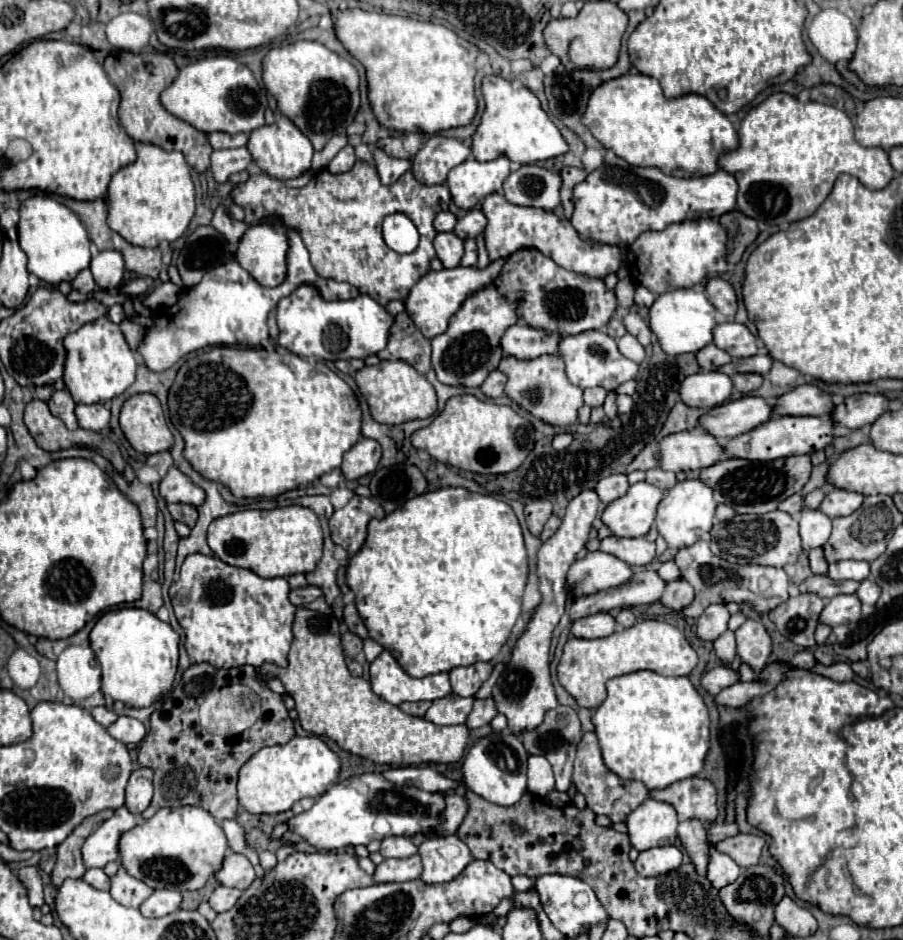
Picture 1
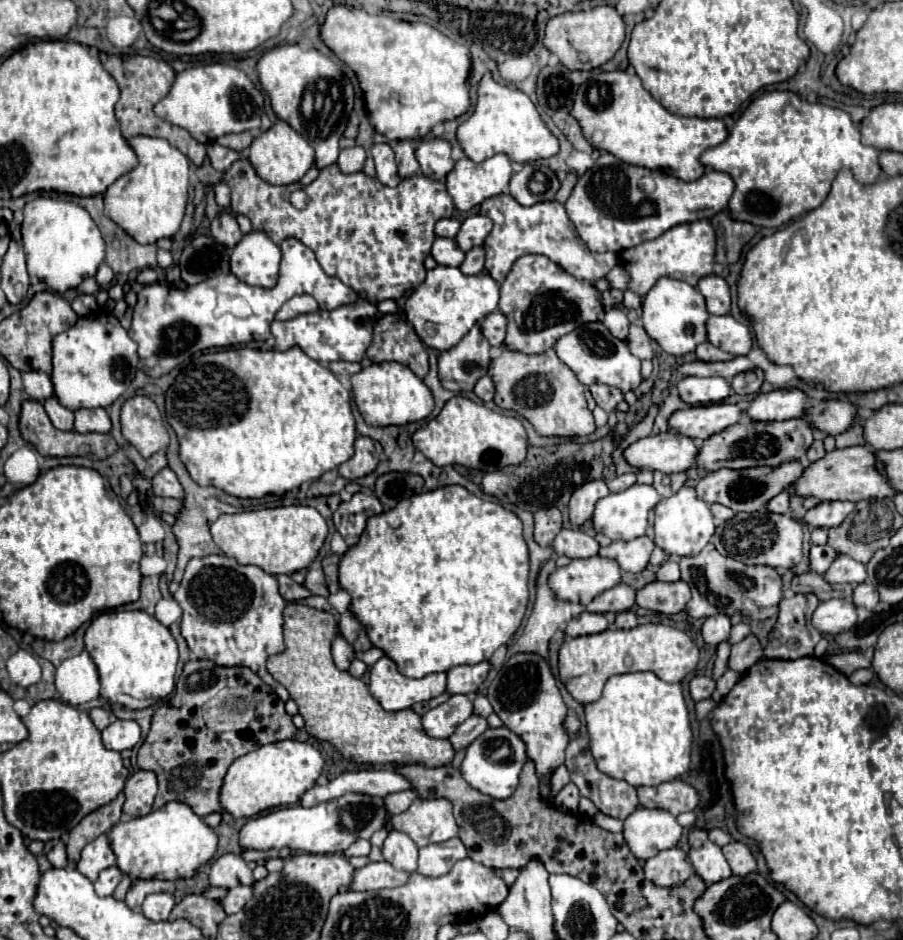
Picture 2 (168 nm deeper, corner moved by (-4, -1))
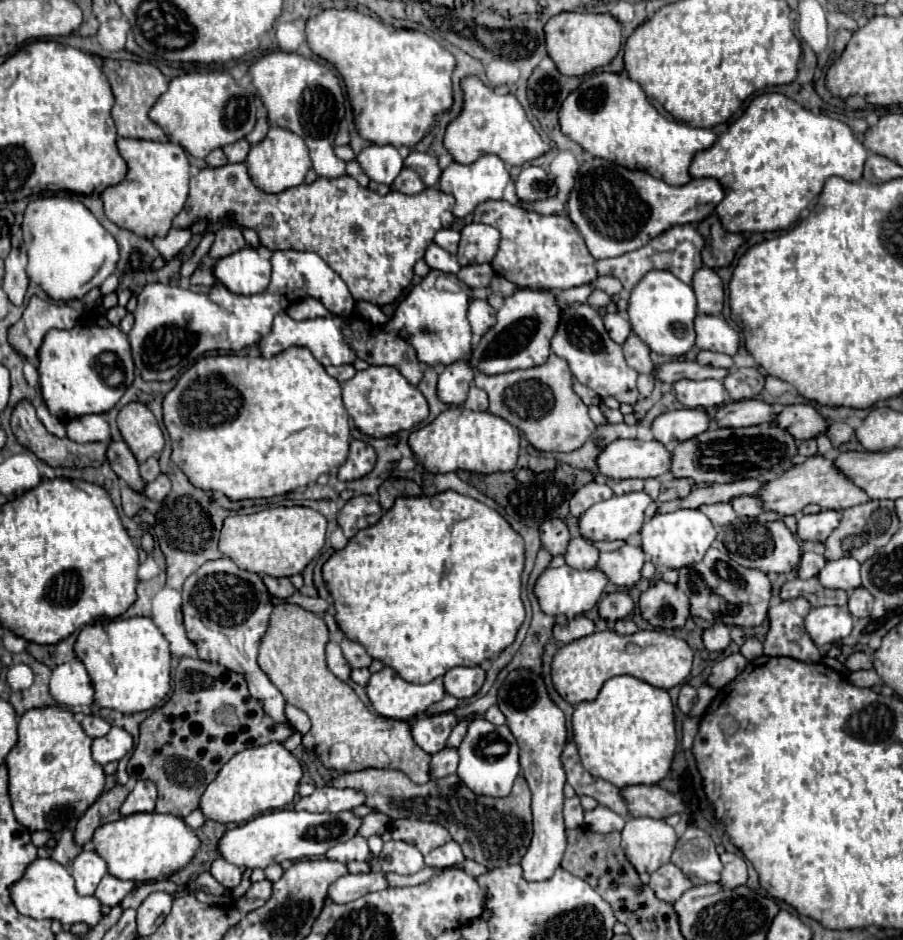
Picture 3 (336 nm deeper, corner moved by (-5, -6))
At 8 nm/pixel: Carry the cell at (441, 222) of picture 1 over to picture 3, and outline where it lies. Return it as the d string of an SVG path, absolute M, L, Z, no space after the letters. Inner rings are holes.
M440 229L440 231L436 233L436 237L434 237L434 243L440 245L442 249L450 251L452 255L454 255L456 249L458 249L458 241L460 241L460 233L454 231L454 229Z

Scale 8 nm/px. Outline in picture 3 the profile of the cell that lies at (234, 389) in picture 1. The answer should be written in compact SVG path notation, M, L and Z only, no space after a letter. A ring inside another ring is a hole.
M288 347L282 353L266 359L266 357L240 357L240 355L216 355L198 359L182 377L176 381L174 389L166 393L162 403L163 422L170 433L172 441L172 461L186 473L192 485L198 485L204 491L220 491L232 501L240 499L258 499L258 497L274 497L304 487L316 481L322 473L328 473L334 467L340 467L348 457L350 447L350 419L346 407L342 403L340 383L326 373L326 369L314 359L310 349L306 347Z

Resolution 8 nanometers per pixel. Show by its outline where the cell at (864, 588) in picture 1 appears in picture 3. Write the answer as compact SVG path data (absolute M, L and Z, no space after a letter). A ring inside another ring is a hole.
M862 587L854 589L848 597L848 611L852 617L868 617L872 613L872 605L874 597L870 597L870 593L866 593Z

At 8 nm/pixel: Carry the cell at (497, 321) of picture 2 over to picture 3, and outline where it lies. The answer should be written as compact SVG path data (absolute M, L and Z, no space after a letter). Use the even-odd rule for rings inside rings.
M470 299L468 305L468 321L472 325L472 333L482 337L482 333L486 333L486 329L490 329L494 325L494 317L496 317L496 309L488 305L488 301L484 299Z

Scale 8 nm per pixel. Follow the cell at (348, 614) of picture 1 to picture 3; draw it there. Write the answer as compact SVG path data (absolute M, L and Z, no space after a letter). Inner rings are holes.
M342 639L342 653L350 665L350 669L362 669L362 667L370 667L372 663L372 657L366 653L366 649L356 643L356 641L350 641L350 639Z

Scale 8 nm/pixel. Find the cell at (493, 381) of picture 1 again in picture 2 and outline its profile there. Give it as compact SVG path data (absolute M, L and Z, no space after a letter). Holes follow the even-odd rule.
M489 376L479 378L477 384L475 384L475 394L477 394L483 402L493 400L493 396L495 396L495 382L493 382Z

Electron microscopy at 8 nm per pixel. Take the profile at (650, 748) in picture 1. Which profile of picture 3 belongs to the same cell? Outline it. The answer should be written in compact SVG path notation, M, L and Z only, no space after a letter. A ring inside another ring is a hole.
M620 675L608 679L598 697L592 701L582 701L574 707L572 715L572 741L578 747L584 769L592 777L610 781L616 787L626 785L656 785L662 781L670 769L674 749L676 749L676 729L674 729L674 707L668 691L648 685L630 675Z

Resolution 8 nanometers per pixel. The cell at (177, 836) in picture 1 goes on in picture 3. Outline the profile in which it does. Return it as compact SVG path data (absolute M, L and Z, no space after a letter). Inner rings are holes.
M134 813L130 817L120 817L118 821L100 825L92 837L92 845L94 851L106 861L110 875L138 883L164 879L186 867L192 861L200 841L180 817L162 813Z

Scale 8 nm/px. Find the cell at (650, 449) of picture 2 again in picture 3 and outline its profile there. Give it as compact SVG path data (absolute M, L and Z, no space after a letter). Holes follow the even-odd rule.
M644 425L639 427L639 440L616 439L608 443L606 447L602 447L596 461L598 461L600 473L610 479L632 479L632 477L648 479L648 477L658 477L670 471L670 451L664 445L658 445L650 428Z

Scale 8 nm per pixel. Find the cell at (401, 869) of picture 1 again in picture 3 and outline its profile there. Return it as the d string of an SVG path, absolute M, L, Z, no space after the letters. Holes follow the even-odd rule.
M372 871L372 873L366 873L366 875L344 875L330 885L328 899L332 903L342 905L342 903L356 901L358 897L362 897L370 891L380 891L380 889L386 889L386 887L388 885L386 885L382 871Z

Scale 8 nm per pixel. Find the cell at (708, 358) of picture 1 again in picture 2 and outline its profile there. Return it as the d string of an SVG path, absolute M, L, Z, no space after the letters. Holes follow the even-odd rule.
M709 342L699 344L695 352L697 352L697 358L703 360L703 362L723 362L723 360L731 360L731 358L733 358L731 354L719 350L717 346L713 346L713 344L709 344Z

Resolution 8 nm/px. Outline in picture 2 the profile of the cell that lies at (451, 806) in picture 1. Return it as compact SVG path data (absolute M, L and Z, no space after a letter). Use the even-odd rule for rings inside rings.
M445 798L415 800L405 812L393 816L391 826L409 834L419 848L451 840L459 834L453 804Z

